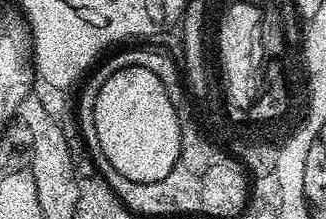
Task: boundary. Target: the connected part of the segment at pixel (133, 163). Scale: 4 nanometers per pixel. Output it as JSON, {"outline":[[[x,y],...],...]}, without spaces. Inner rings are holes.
{"outline":[[[124,67],[101,82],[98,94],[92,97],[92,112],[96,123],[96,139],[100,139],[100,147],[104,147],[104,155],[108,163],[120,171],[124,179],[132,179],[136,183],[151,185],[172,167],[176,167],[176,159],[180,155],[180,123],[175,98],[164,87],[164,83],[148,67]]]}

